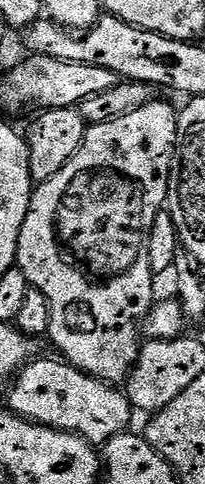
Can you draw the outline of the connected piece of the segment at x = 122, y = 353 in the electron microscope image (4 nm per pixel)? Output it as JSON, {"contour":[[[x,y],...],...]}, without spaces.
{"contour":[[[159,101],[142,105],[137,111],[126,113],[114,121],[91,124],[84,132],[84,143],[78,149],[78,153],[74,153],[71,161],[57,175],[50,177],[33,190],[30,209],[26,213],[26,221],[22,225],[22,233],[18,233],[16,266],[22,269],[22,273],[26,273],[29,284],[35,290],[41,291],[50,305],[50,325],[47,338],[52,339],[53,345],[61,351],[59,354],[72,366],[79,371],[84,371],[87,375],[93,375],[95,379],[104,380],[105,383],[123,384],[132,375],[133,367],[139,360],[142,346],[140,331],[142,335],[142,328],[145,326],[147,317],[153,309],[154,300],[157,298],[157,296],[155,297],[156,287],[152,284],[154,272],[150,265],[150,237],[154,229],[154,217],[158,217],[158,213],[165,210],[170,199],[170,188],[174,183],[174,164],[178,159],[179,134],[177,108],[174,109],[170,104],[159,103]]]}

